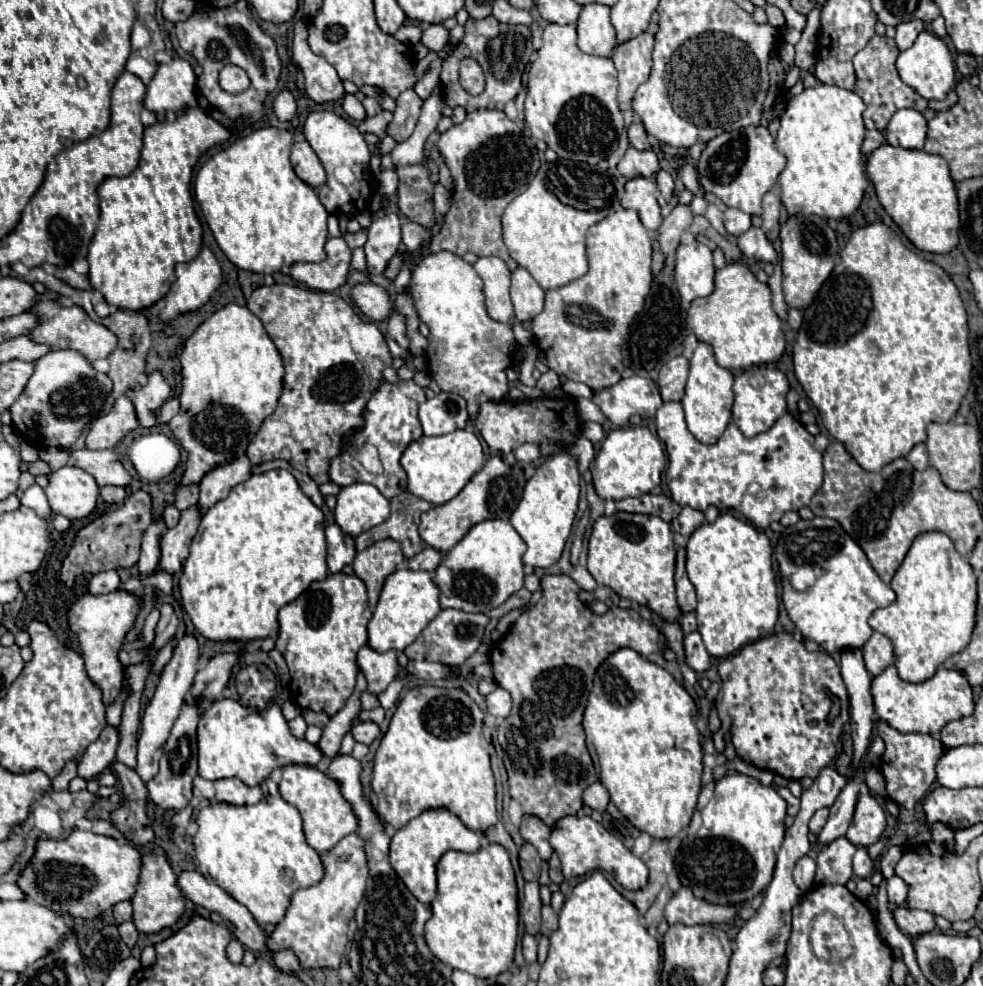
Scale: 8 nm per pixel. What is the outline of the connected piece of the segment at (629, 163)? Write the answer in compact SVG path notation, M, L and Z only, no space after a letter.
M630 146L618 164L618 172L626 178L636 178L636 176L652 178L652 176L656 176L654 150L636 150Z

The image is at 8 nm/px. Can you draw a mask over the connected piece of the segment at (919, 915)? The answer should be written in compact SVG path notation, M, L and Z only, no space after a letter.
M896 908L894 910L894 920L898 928L906 936L920 936L926 932L936 930L936 920L934 914L926 910L910 910L910 908Z

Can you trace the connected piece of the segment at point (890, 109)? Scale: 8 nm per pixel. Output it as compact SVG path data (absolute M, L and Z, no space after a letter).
M874 36L868 42L868 46L854 56L854 70L856 70L854 92L866 104L866 110L864 110L864 126L866 128L876 128L876 130L884 132L888 120L892 118L892 114L896 110L914 108L918 112L924 112L928 108L928 102L922 100L922 96L918 96L918 92L914 92L914 88L910 88L908 84L904 84L900 80L898 70L896 70L898 54L900 54L900 50L896 48L896 44L892 40L888 40L886 36Z

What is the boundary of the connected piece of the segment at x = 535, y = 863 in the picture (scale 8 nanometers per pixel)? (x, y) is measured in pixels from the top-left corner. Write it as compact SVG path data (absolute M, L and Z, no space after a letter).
M524 844L520 848L520 870L524 880L538 880L540 864L542 864L542 858L538 856L536 848L532 844Z

